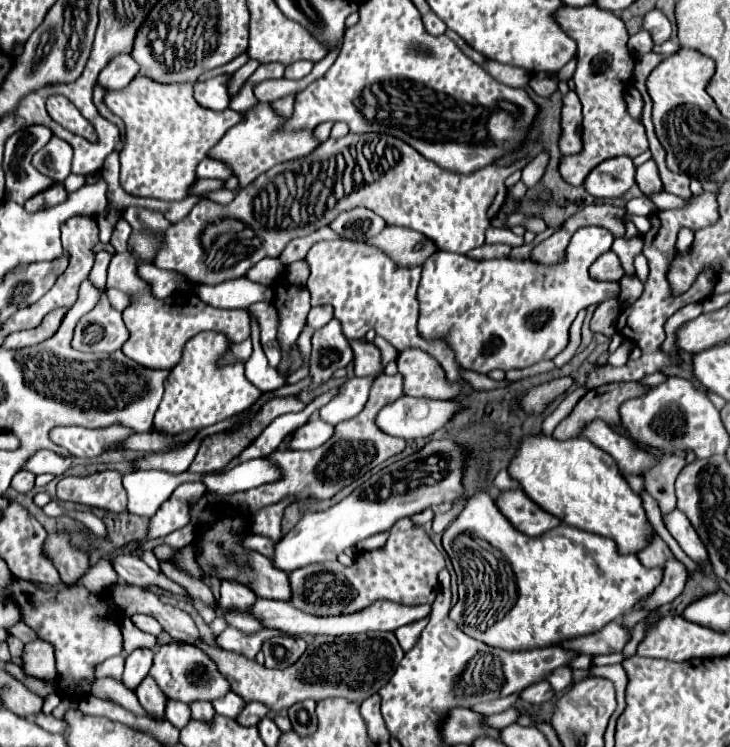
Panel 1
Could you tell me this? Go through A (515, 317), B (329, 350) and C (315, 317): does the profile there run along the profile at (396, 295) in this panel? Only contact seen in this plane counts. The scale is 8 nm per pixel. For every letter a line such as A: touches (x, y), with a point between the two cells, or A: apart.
A: touches (417, 323)
B: touches (341, 328)
C: touches (326, 304)

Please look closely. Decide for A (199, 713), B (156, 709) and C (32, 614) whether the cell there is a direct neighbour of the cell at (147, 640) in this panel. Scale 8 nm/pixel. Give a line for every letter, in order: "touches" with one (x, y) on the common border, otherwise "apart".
A: apart
B: apart
C: touches (121, 636)

